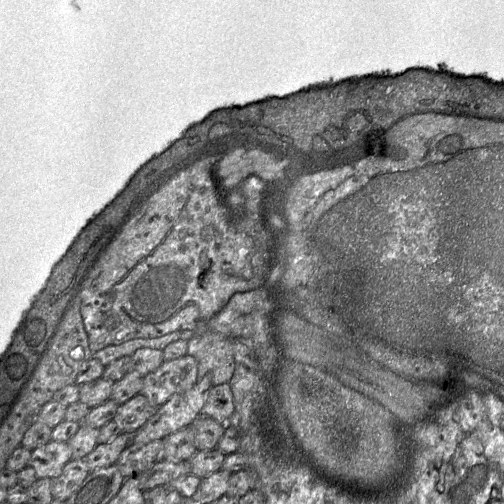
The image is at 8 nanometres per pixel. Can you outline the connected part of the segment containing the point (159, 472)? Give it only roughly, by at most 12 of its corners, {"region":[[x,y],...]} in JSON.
{"region":[[162,458],[135,476],[143,491],[189,474],[187,461]]}

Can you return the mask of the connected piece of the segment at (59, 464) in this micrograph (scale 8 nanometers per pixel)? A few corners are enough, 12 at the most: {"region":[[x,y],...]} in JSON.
{"region":[[51,439],[32,450],[37,478],[57,478],[73,459],[69,441]]}

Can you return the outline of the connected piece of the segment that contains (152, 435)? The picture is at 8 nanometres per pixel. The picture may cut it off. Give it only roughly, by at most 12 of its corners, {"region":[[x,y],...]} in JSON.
{"region":[[209,375],[174,394],[132,433],[130,445],[163,440],[200,415]]}

